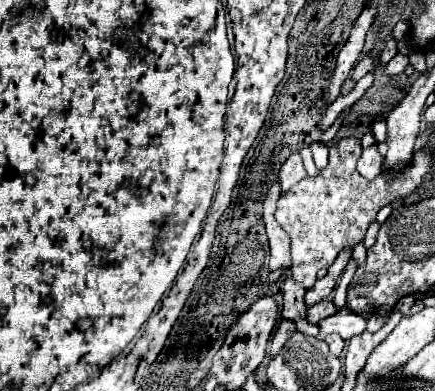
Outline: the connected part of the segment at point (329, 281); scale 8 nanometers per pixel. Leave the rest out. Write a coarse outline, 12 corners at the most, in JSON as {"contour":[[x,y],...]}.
{"contour":[[345,247],[323,279],[307,291],[307,307],[327,299],[337,285],[353,247]]}

